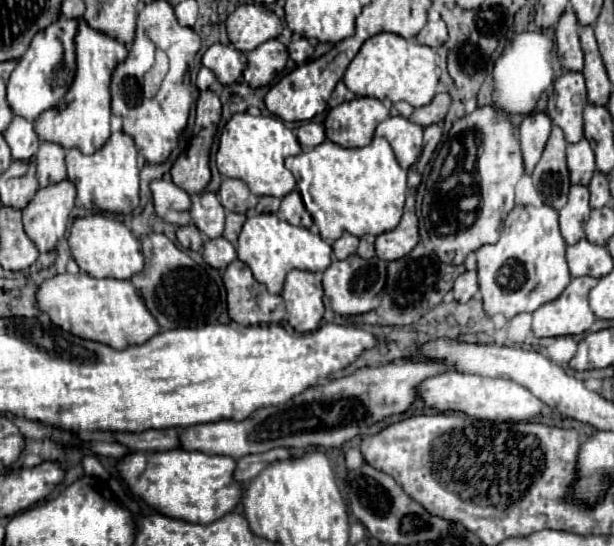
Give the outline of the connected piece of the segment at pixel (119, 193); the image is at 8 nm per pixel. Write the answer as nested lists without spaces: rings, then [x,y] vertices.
[[[117,131],[111,139],[93,155],[83,155],[79,149],[69,149],[65,157],[67,179],[77,189],[77,199],[81,205],[93,213],[117,213],[127,215],[139,205],[139,167],[137,149],[129,135]]]

